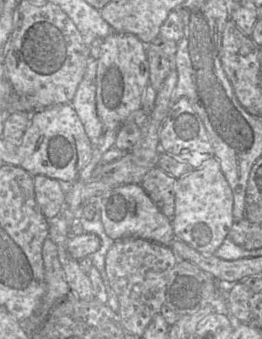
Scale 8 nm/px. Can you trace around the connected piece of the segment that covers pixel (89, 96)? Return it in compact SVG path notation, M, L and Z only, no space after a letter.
M90 57L85 74L71 100L71 105L76 110L93 145L104 131L104 125L96 109L97 65L97 60Z

